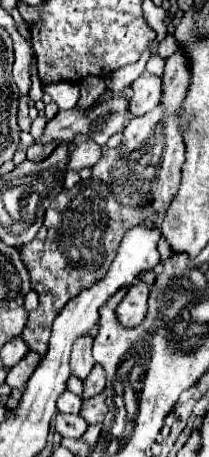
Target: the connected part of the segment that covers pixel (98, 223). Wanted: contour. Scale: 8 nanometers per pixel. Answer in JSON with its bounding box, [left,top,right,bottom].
[21,108,185,358]

